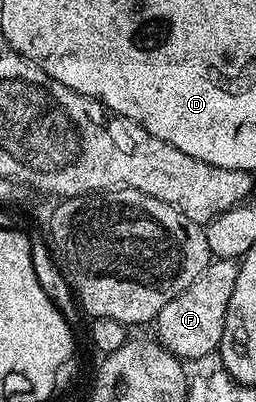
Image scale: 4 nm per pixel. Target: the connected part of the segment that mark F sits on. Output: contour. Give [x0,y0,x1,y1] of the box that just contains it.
[156,258,238,360]

